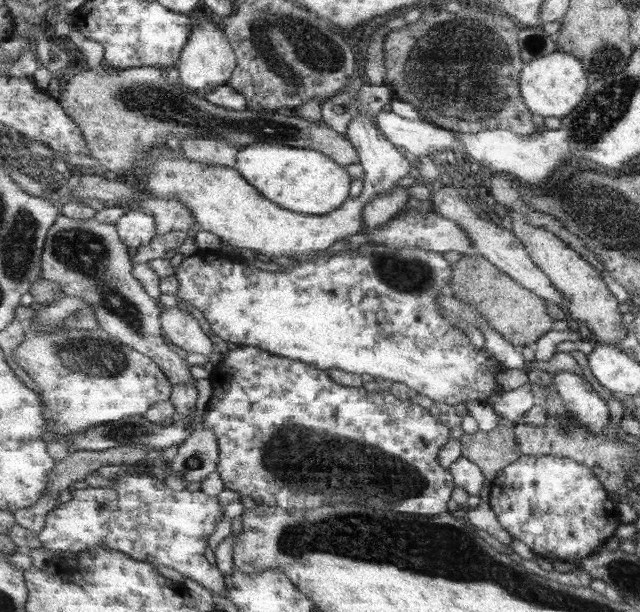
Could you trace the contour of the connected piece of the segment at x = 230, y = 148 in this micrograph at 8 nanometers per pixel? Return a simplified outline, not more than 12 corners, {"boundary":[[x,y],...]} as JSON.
{"boundary":[[222,139],[180,142],[191,161],[235,168],[237,147]]}

